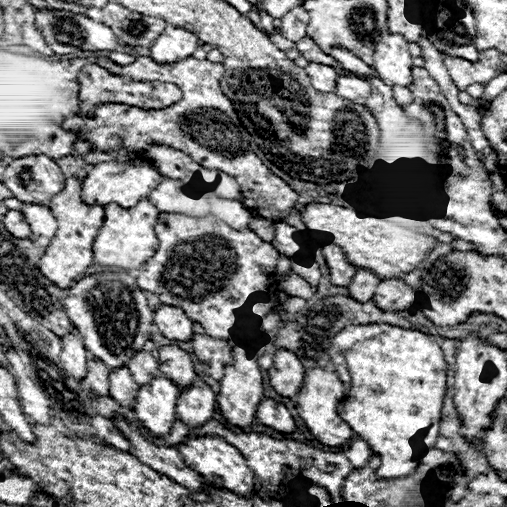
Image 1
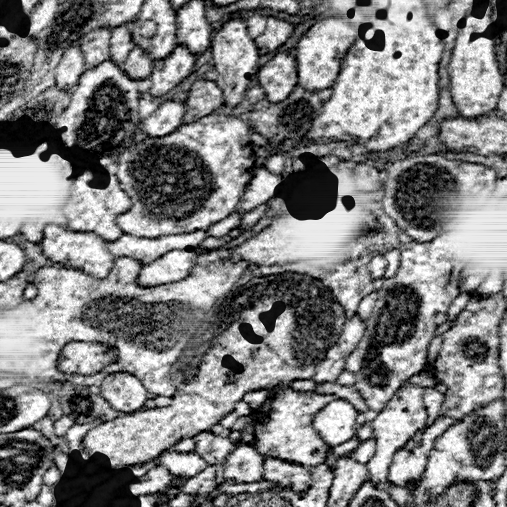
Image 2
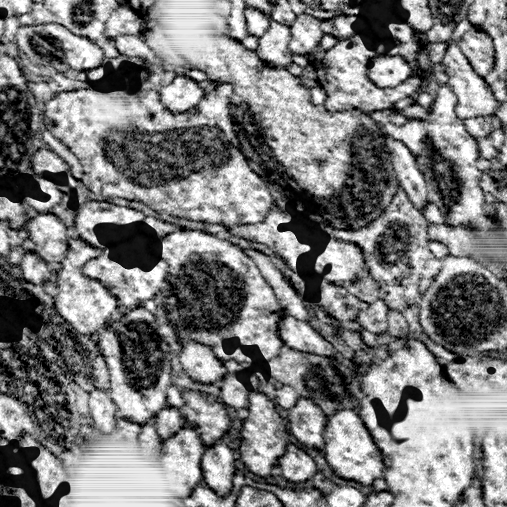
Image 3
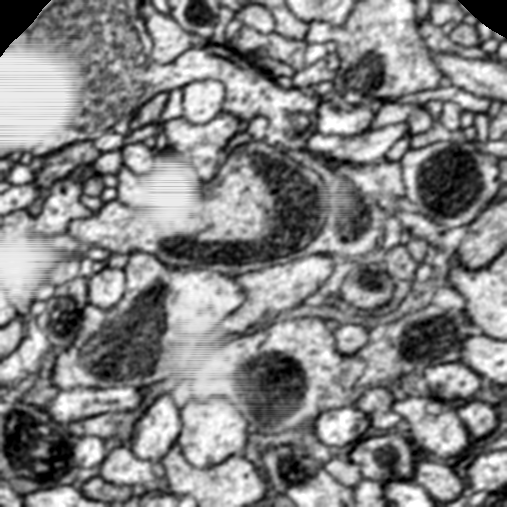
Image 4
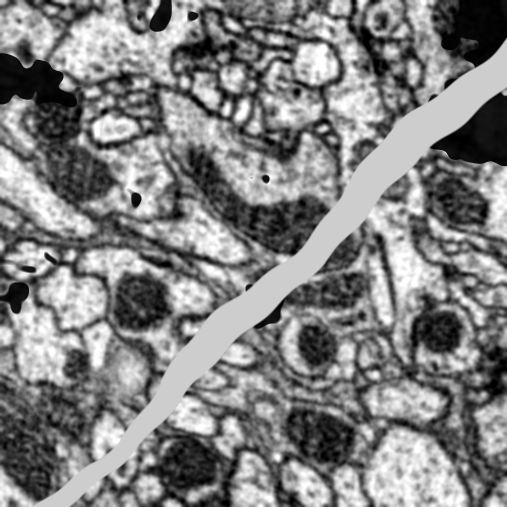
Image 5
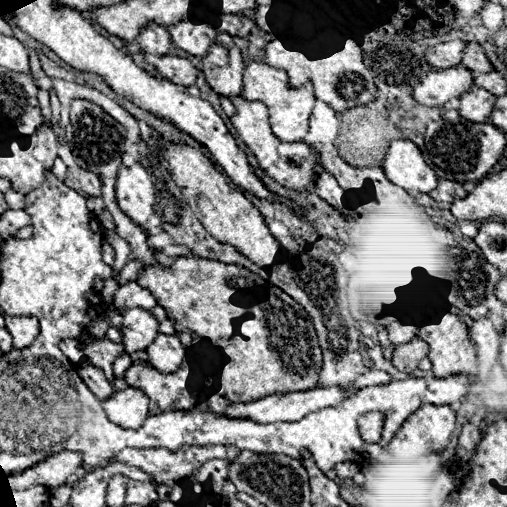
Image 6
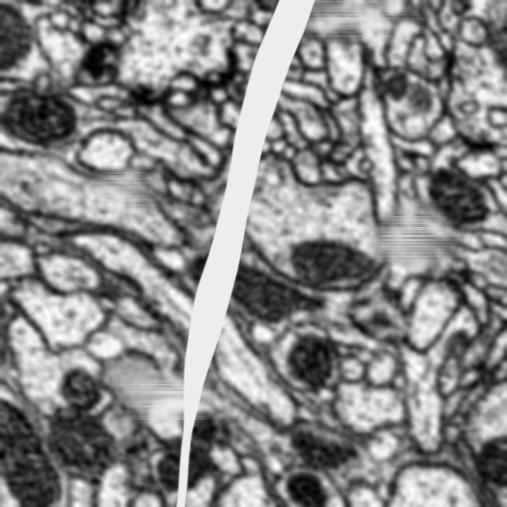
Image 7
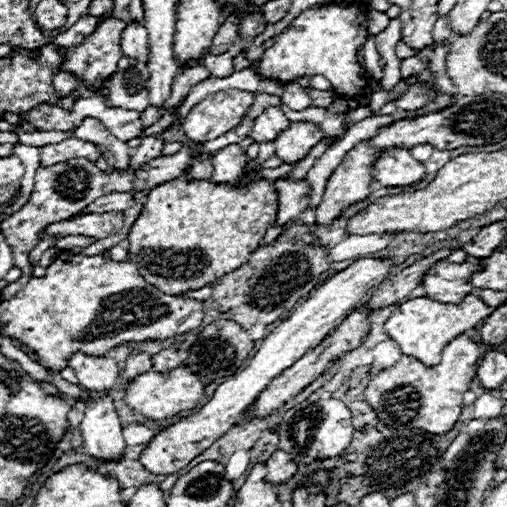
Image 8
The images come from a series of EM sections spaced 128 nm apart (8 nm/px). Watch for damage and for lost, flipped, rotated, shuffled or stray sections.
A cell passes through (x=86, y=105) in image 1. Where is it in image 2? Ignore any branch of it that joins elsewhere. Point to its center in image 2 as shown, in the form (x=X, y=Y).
(x=78, y=357)

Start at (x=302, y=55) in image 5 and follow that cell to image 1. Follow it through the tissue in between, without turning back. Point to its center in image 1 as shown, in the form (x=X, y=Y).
(x=392, y=61)

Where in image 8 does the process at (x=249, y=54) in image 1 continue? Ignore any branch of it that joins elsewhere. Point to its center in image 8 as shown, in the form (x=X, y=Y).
(x=189, y=233)

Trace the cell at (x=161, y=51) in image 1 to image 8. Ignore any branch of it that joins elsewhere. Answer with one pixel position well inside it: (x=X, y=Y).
(x=395, y=167)

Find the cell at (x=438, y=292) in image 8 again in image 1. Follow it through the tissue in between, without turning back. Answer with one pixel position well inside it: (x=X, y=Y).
(x=225, y=278)

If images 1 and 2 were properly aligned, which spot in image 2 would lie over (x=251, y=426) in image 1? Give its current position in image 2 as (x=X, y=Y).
(x=244, y=33)

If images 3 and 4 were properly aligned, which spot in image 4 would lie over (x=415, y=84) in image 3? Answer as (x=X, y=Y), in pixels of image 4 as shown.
(x=237, y=86)

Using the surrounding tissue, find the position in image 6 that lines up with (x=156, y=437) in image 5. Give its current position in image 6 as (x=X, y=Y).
(x=413, y=128)

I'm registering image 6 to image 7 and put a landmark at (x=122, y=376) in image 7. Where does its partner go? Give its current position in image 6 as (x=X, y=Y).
(x=360, y=131)

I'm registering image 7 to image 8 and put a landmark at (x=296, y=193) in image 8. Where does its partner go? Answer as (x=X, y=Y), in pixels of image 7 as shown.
(x=203, y=192)

